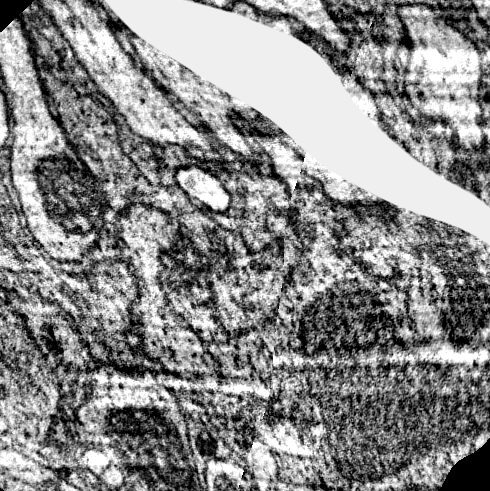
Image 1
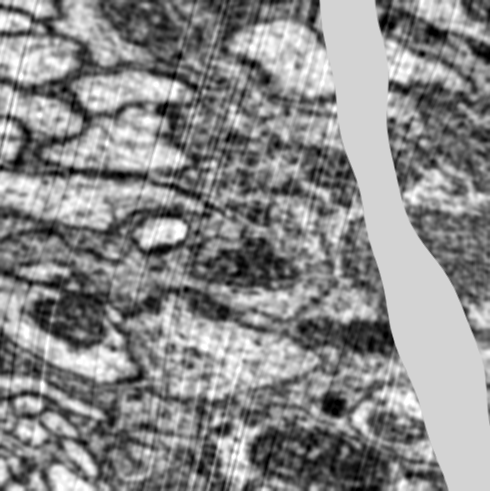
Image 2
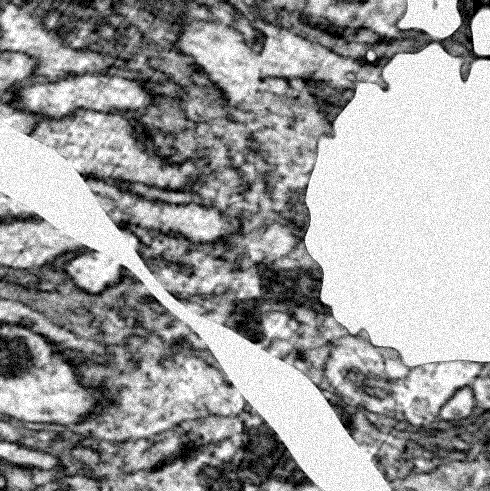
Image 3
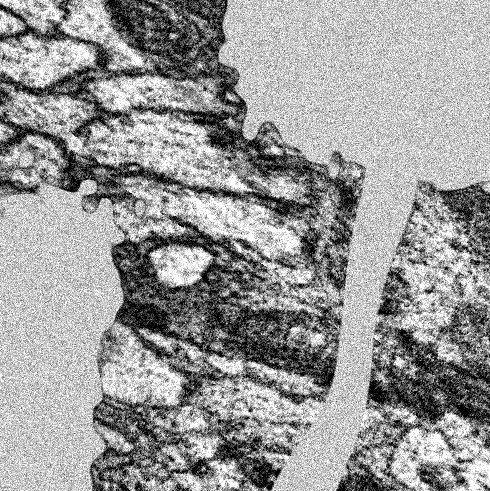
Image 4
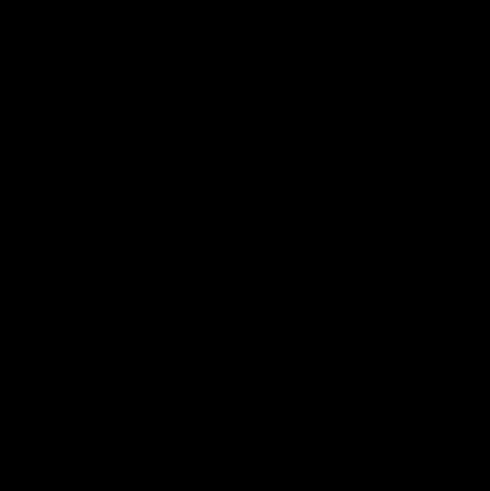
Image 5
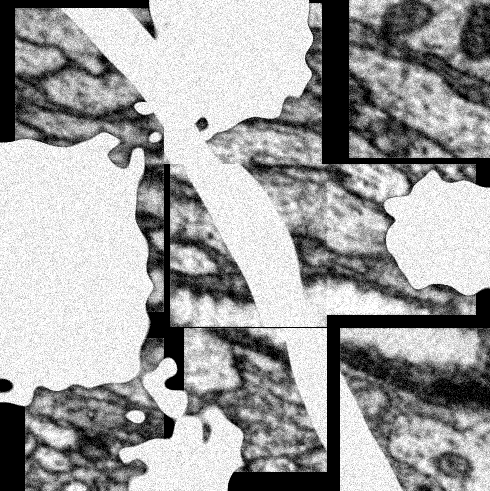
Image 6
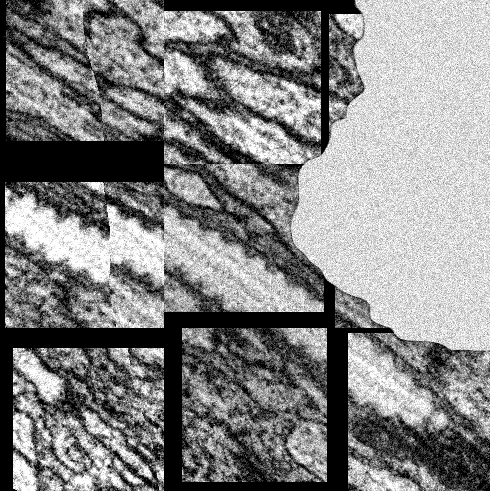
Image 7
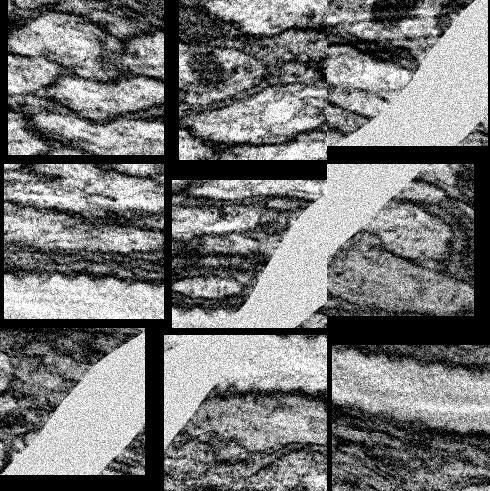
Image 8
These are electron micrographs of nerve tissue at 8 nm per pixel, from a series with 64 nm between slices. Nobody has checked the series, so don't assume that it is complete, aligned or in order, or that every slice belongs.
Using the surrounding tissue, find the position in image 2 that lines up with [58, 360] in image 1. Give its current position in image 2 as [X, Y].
[178, 452]

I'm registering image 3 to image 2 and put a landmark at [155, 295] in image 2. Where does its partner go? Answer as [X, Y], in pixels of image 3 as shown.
[98, 317]

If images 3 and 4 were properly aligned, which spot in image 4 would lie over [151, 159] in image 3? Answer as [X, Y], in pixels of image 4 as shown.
[191, 155]

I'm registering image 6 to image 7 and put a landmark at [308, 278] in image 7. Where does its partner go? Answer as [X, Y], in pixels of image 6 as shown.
[353, 269]

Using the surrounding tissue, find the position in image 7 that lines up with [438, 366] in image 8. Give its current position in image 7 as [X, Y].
[370, 341]

